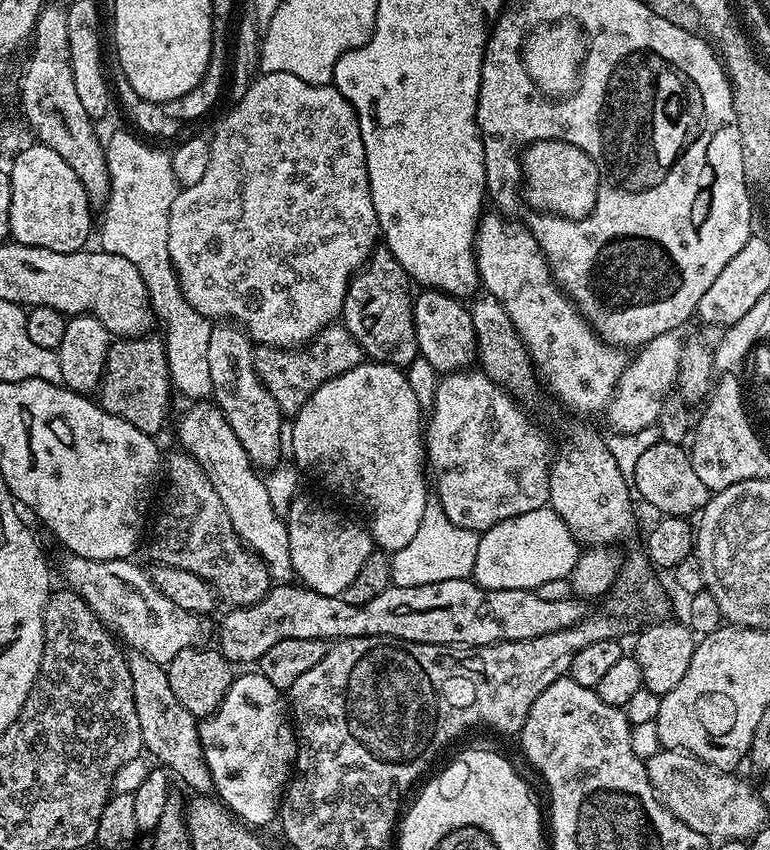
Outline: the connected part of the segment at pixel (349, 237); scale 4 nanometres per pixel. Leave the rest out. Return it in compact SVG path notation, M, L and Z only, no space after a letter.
M266 72L257 75L249 87L239 93L238 98L240 101L225 114L216 133L210 136L210 160L206 162L202 182L194 182L194 186L189 188L180 188L170 207L169 254L182 294L198 310L198 314L207 316L212 322L235 322L243 326L257 345L298 348L314 340L319 332L343 313L348 283L367 265L369 256L378 247L380 223L370 194L366 146L362 146L356 111L332 84L307 84L302 82L302 78L294 78L294 74Z

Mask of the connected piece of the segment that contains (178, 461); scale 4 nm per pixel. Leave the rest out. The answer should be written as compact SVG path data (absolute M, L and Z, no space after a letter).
M178 453L178 456L171 458L166 464L166 490L164 500L154 522L152 530L152 540L150 542L150 552L155 563L168 566L175 566L180 570L187 570L198 575L210 587L216 591L217 597L224 600L232 608L249 608L251 604L256 604L264 597L270 587L270 577L268 568L263 560L256 557L238 538L237 531L230 522L230 516L226 508L221 503L221 498L214 491L209 479L200 466L198 466L192 456L185 453Z

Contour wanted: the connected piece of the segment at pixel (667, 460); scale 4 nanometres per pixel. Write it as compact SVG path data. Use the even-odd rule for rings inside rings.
M662 439L638 459L638 466L634 467L632 484L639 499L641 496L650 507L657 508L657 513L666 516L691 517L699 513L710 499L710 489L706 482L702 482L702 478L698 478L691 455L681 445L671 444Z

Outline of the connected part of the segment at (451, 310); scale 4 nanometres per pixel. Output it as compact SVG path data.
M425 289L413 299L412 317L419 355L426 358L436 372L447 374L467 369L477 359L476 335L471 311L457 297Z

